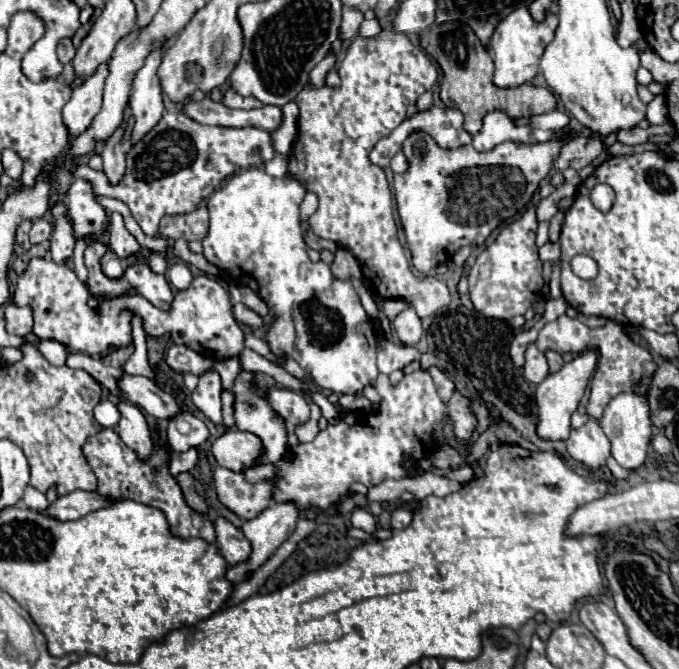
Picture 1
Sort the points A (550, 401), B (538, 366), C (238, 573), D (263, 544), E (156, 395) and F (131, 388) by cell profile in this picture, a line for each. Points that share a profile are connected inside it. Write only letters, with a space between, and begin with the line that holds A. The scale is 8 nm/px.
A
B
C D
E F

